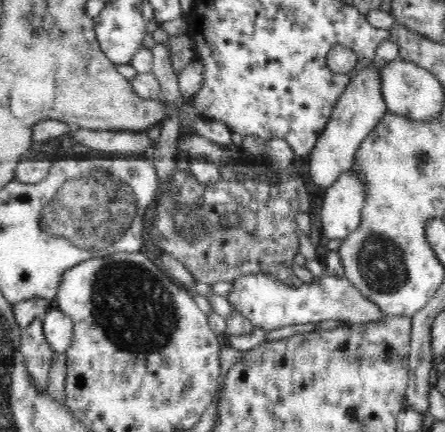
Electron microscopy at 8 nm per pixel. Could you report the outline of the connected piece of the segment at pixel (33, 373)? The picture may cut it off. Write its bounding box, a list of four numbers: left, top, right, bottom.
[21,317,55,389]

